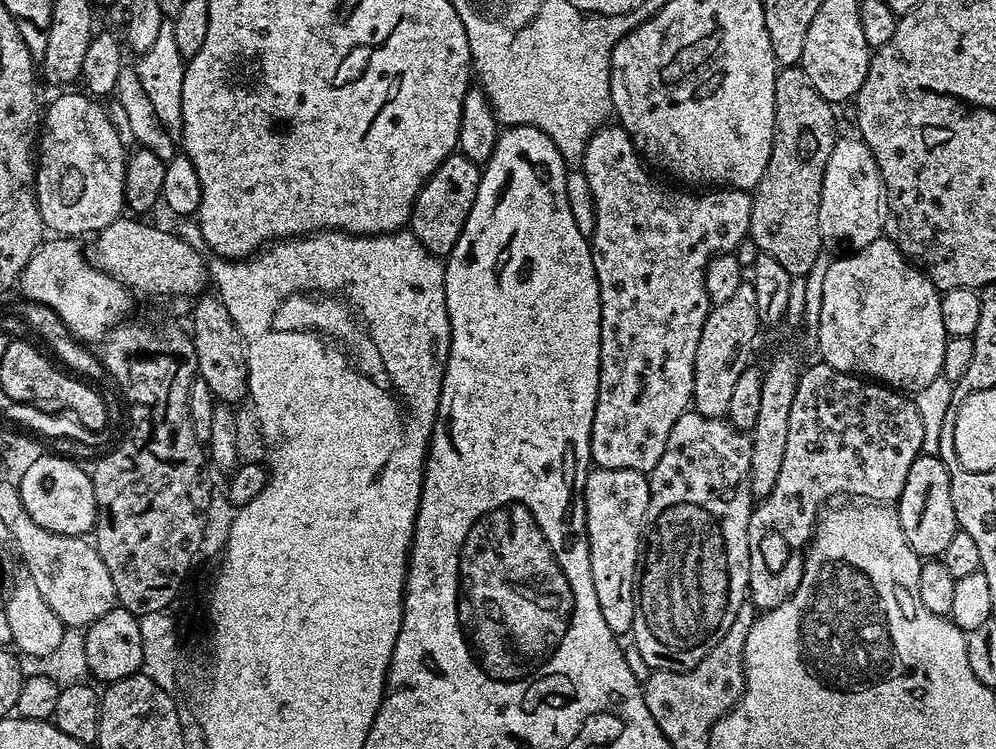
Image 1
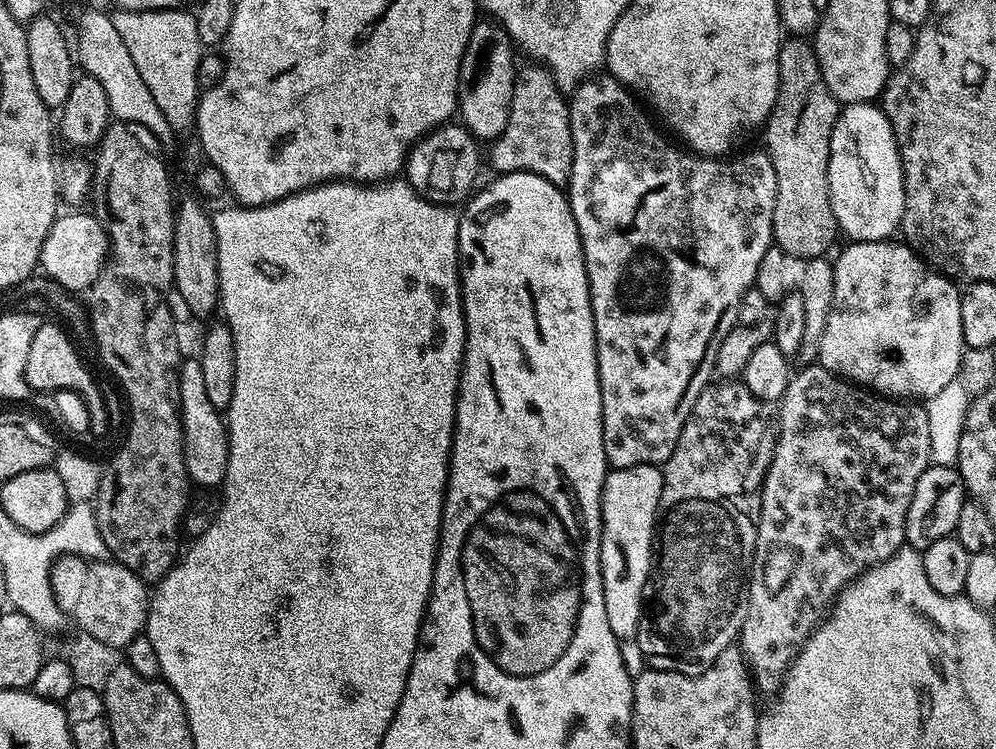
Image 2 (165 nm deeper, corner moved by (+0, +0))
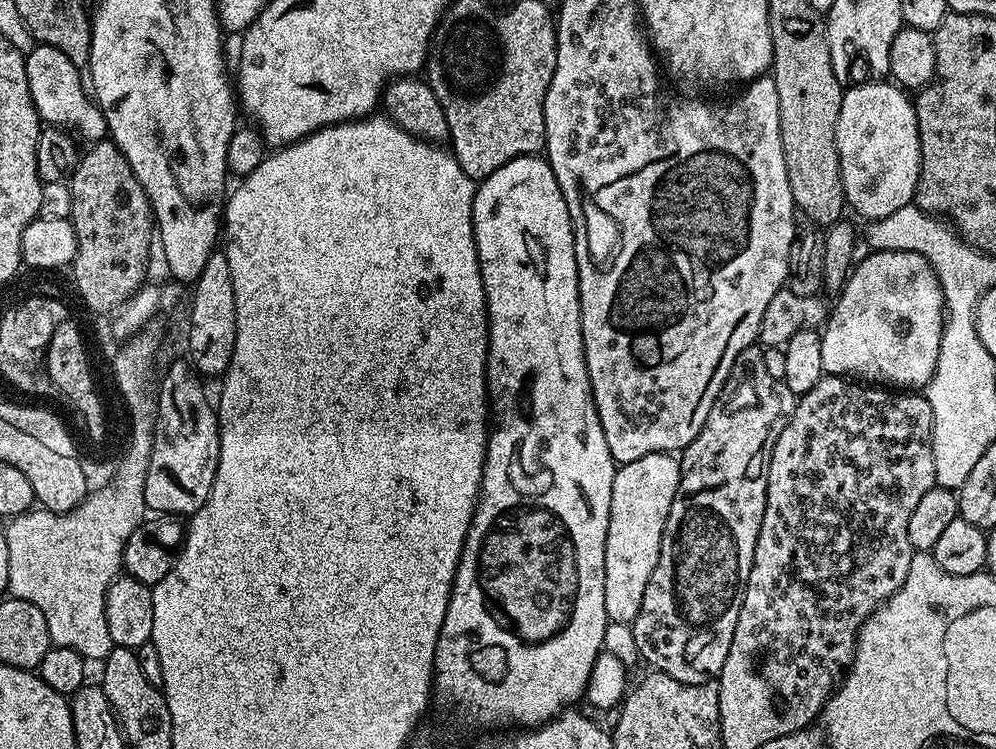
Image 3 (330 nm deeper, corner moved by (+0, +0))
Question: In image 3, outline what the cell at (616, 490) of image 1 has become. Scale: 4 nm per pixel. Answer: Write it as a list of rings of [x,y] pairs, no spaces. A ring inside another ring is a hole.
[[[666,452],[646,454],[634,462],[617,467],[610,494],[610,522],[606,530],[604,555],[604,601],[613,624],[631,624],[642,606],[646,582],[658,562],[662,534],[670,506],[677,496],[680,462]]]

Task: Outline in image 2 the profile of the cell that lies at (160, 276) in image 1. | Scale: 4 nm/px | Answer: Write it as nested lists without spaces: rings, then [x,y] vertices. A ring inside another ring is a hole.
[[[68,210],[70,212],[57,215],[50,226],[46,238],[42,242],[39,267],[43,275],[67,288],[73,294],[91,289],[92,284],[100,277],[102,269],[110,256],[108,235],[100,224],[100,220],[91,211]]]

